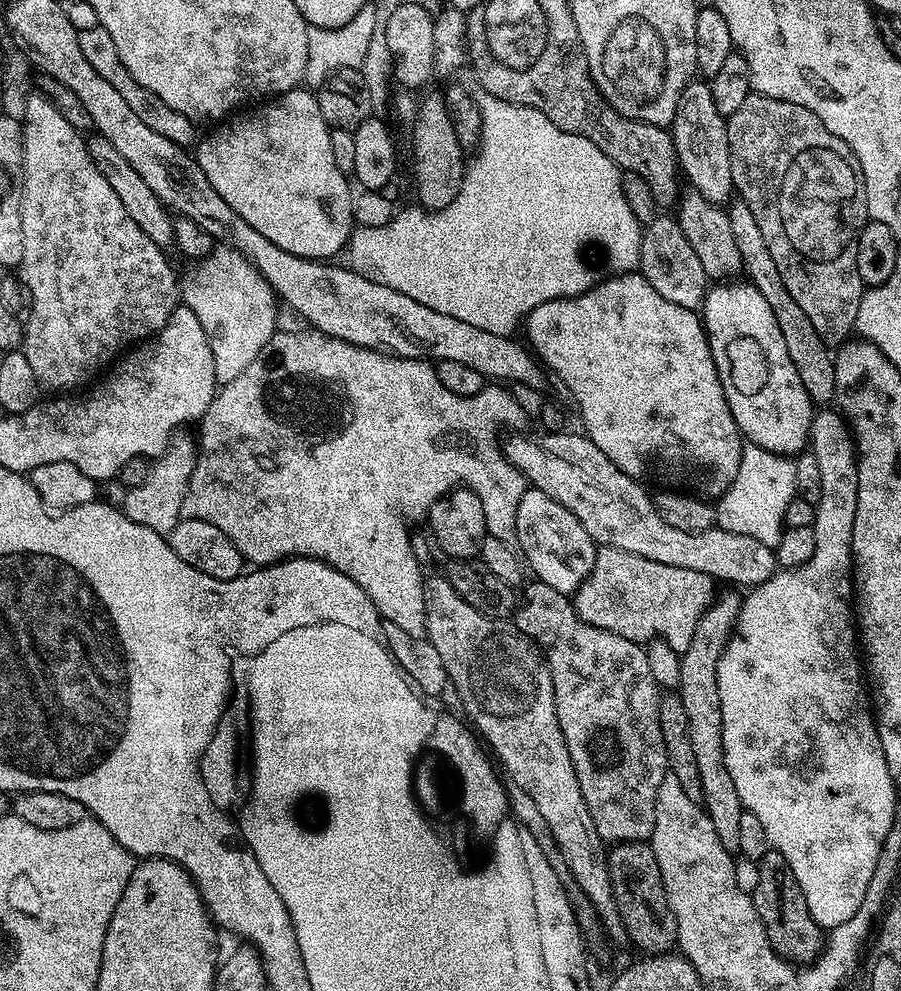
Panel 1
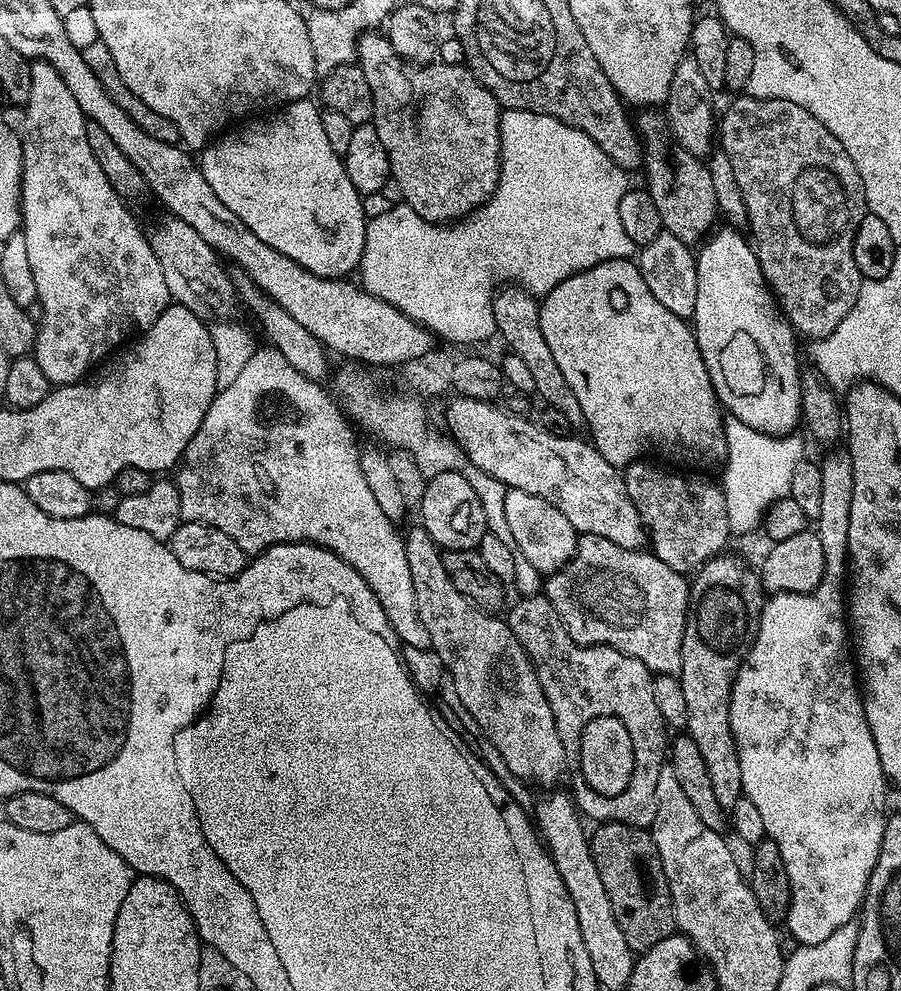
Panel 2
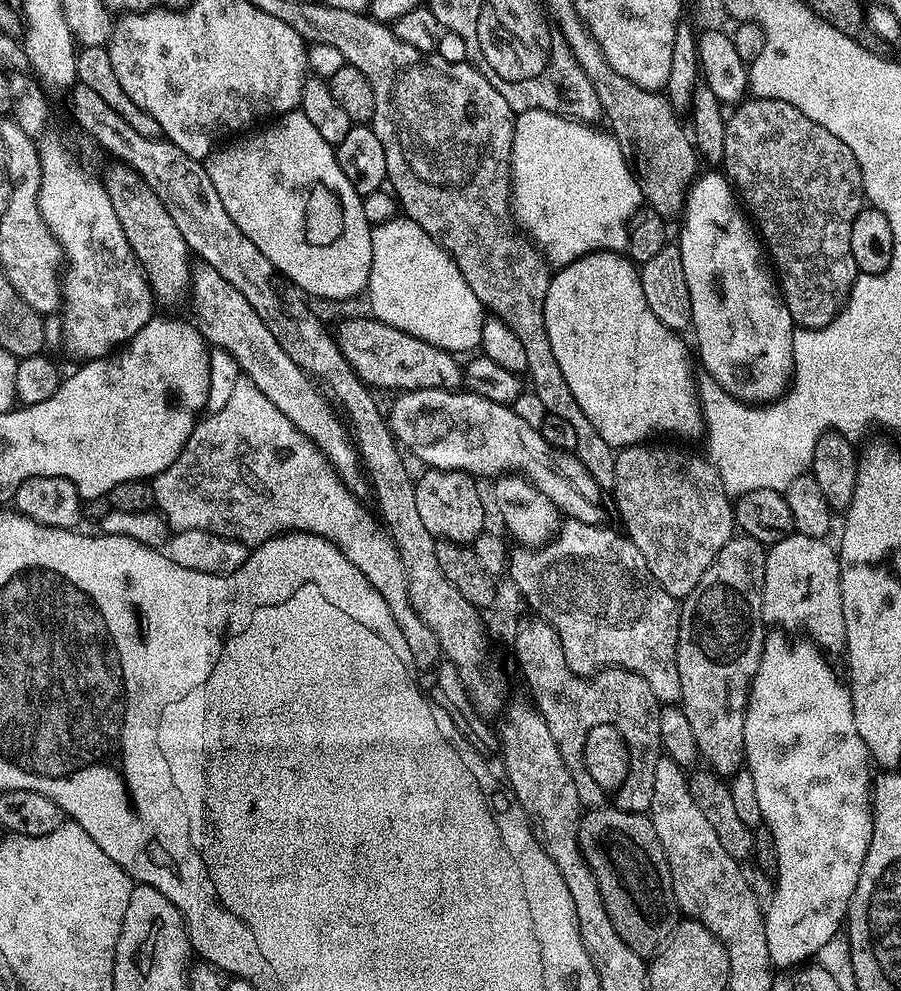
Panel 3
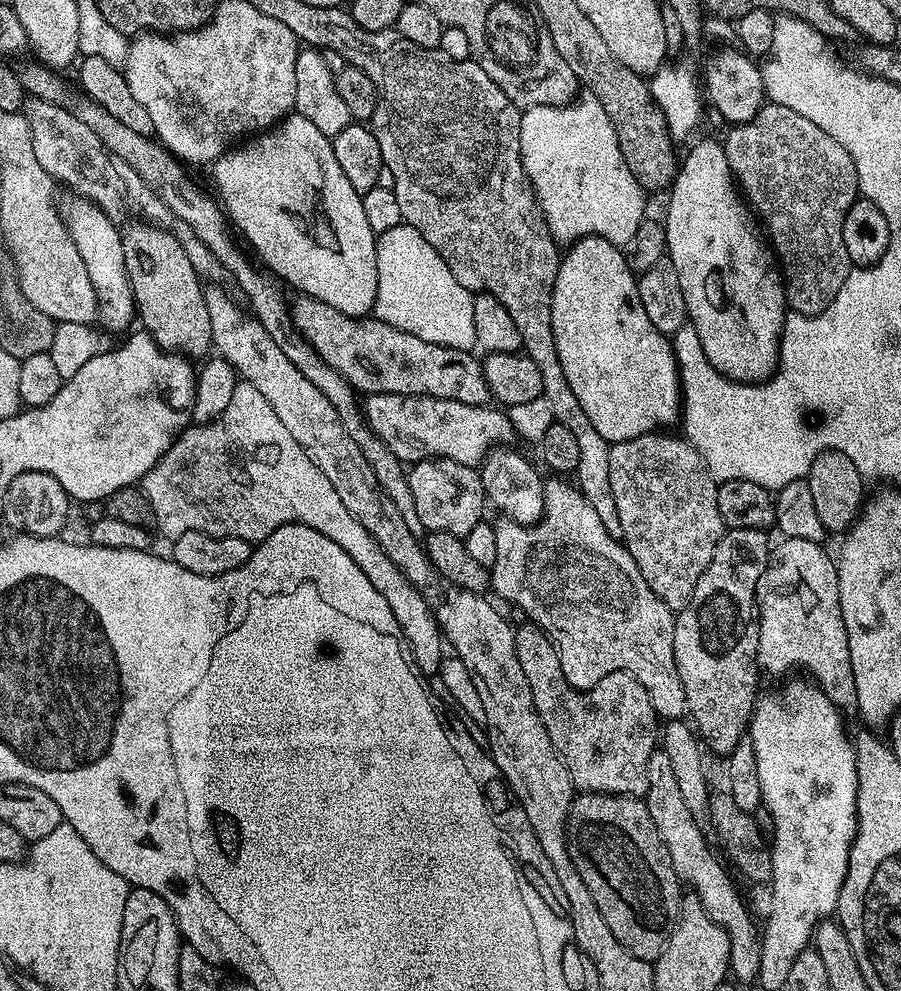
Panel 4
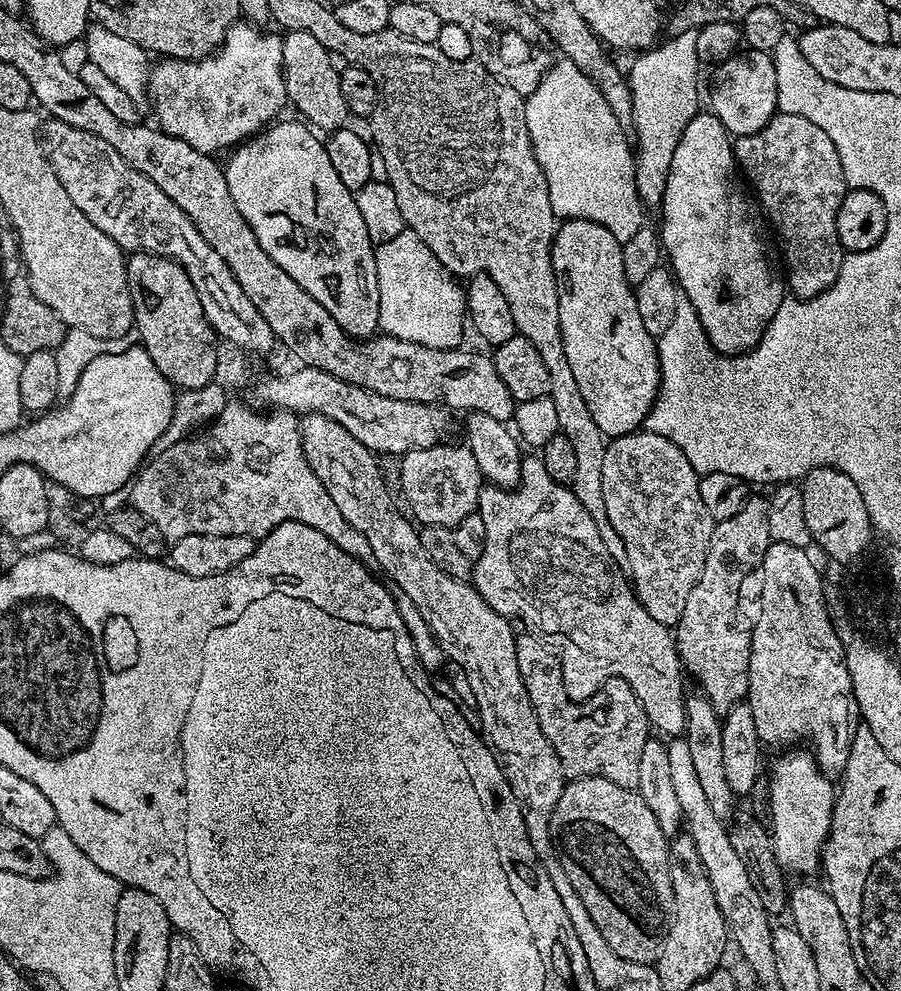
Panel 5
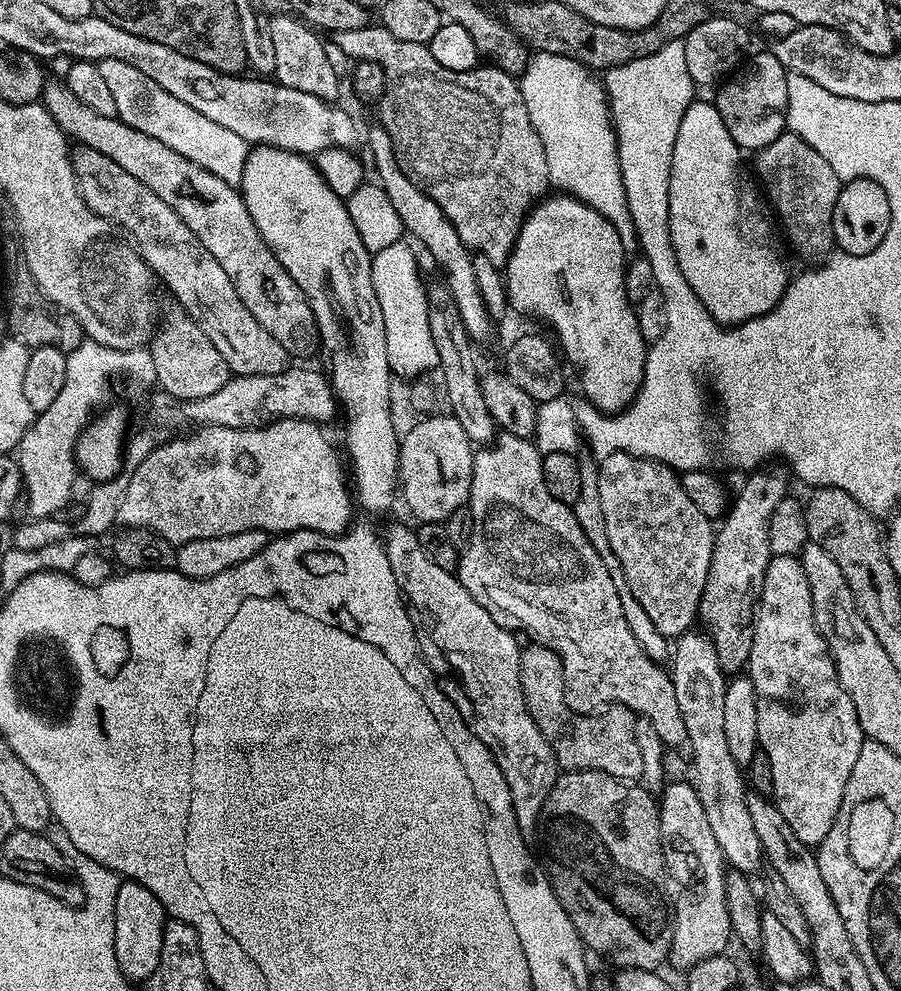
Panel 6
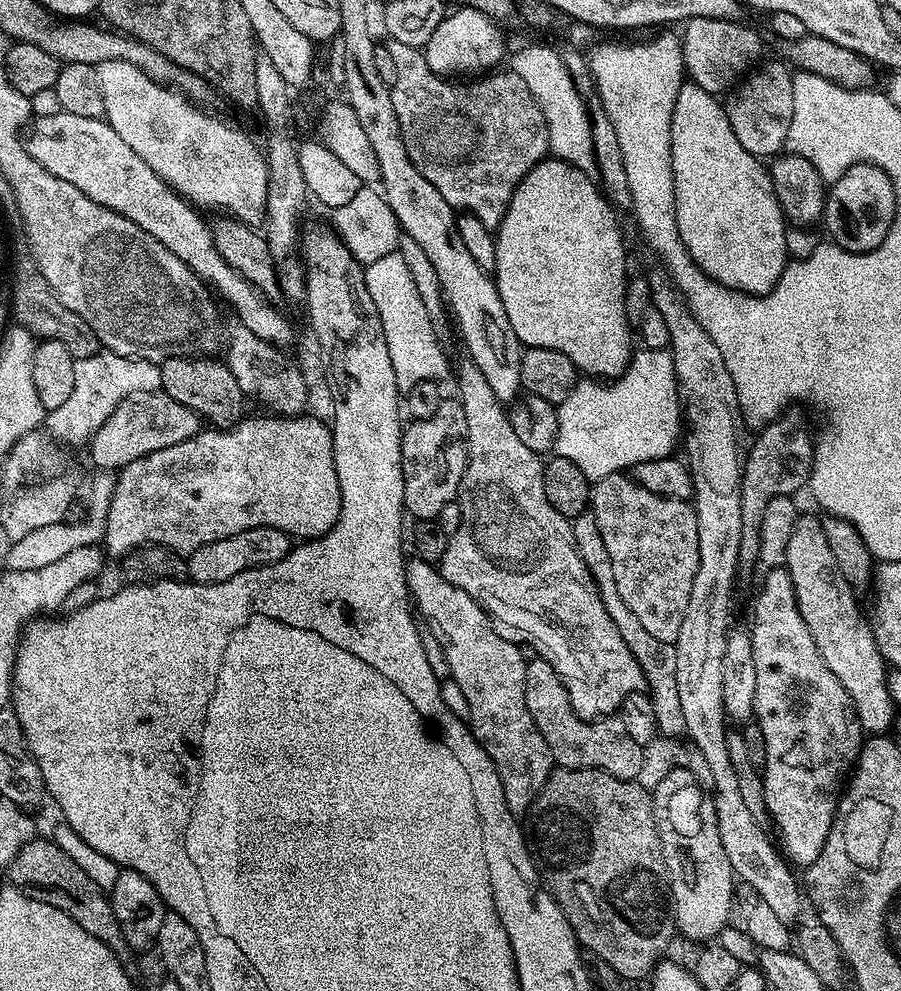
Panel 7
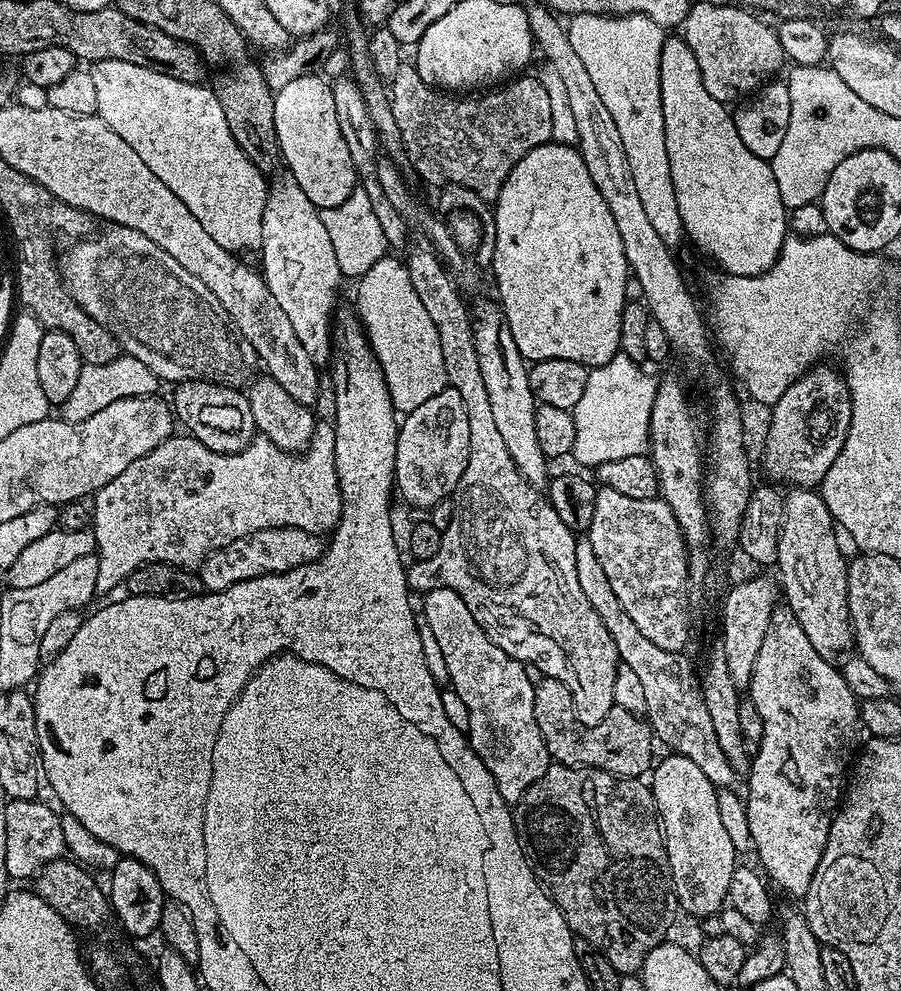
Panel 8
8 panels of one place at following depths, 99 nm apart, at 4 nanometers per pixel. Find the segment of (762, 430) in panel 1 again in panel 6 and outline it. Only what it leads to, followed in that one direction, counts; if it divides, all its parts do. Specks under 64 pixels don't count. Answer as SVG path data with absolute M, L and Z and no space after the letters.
M693 99L682 118L682 126L678 126L678 138L674 138L674 162L670 166L670 242L674 246L674 254L678 258L682 278L690 282L690 288L694 290L694 294L698 294L698 298L710 310L712 317L726 326L745 324L748 320L764 316L782 298L790 283L788 264L784 261L783 250L780 249L781 237L774 223L774 213L767 199L762 195L757 181L751 175L748 177L744 173L744 168L740 165L740 156L742 156L742 149L736 145L734 138L730 138L730 130L726 130L726 122L722 122L722 114L718 114L715 103L711 99Z

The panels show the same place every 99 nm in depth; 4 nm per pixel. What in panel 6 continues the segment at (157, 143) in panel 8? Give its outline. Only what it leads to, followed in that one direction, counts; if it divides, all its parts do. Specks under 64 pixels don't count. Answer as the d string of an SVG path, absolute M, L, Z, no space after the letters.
M106 58L98 64L102 79L114 97L116 116L132 126L134 130L142 130L142 134L150 134L170 150L178 150L182 158L190 158L190 162L198 162L210 174L218 174L222 182L236 186L239 185L246 166L250 146L238 134L226 130L226 126L218 126L218 122L210 122L198 110L186 106L186 102L178 102L174 94L166 94L158 82L146 78L142 70L134 70L130 62L122 62L118 58Z

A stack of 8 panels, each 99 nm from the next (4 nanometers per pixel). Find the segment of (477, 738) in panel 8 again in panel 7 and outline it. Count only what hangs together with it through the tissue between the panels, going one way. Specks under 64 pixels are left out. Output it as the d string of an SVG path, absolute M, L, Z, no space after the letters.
M412 558L405 563L404 573L415 611L422 617L423 623L430 625L434 638L438 638L438 646L442 646L442 654L448 663L450 679L458 682L458 686L462 686L466 694L470 705L467 723L474 738L484 747L486 754L490 754L498 770L498 778L506 794L506 806L510 806L516 817L523 817L542 786L546 786L548 775L554 770L554 761L550 746L546 746L546 738L542 738L538 726L534 726L534 718L530 718L530 710L526 710L526 656L520 653L521 645L515 644L503 631L498 630L492 617L477 600L466 594L466 590L458 590L458 586L446 582L435 563Z

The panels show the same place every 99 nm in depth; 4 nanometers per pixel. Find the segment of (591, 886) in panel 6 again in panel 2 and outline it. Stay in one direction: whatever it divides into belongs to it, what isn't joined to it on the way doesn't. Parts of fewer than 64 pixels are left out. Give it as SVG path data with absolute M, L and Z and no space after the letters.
M613 820L601 823L597 828L600 829L596 833L593 831L590 836L592 857L598 866L598 874L602 874L602 886L606 886L610 906L614 906L614 918L618 918L618 926L622 929L626 942L630 942L633 953L639 954L650 950L650 946L658 946L658 942L677 931L670 886L662 870L662 858L658 858L658 846L654 846L654 838L647 828Z

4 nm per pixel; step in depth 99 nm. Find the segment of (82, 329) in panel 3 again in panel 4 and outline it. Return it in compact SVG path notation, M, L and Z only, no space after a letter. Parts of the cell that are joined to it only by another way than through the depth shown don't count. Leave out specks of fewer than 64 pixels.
M72 198L68 205L63 205L62 215L64 225L74 238L74 246L78 246L78 254L82 254L86 274L90 274L90 282L94 286L98 305L99 323L104 323L106 326L104 328L112 334L122 331L123 328L131 329L132 320L134 324L137 319L136 303L130 290L130 278L126 274L121 231L98 205L83 198Z

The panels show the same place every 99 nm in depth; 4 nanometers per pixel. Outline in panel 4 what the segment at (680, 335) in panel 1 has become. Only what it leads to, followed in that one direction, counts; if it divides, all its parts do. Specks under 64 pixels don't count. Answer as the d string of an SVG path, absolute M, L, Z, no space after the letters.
M584 236L573 240L563 253L552 295L552 325L562 374L566 374L574 398L578 398L582 410L586 410L586 418L590 418L594 430L598 430L609 445L667 429L667 424L681 419L680 371L672 341L650 322L638 294L637 273L627 264L625 253L606 237Z

